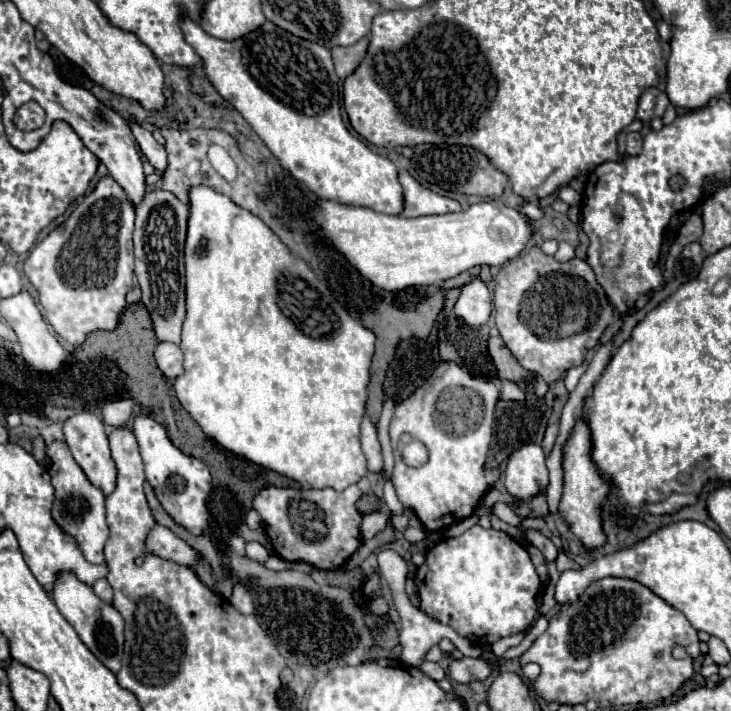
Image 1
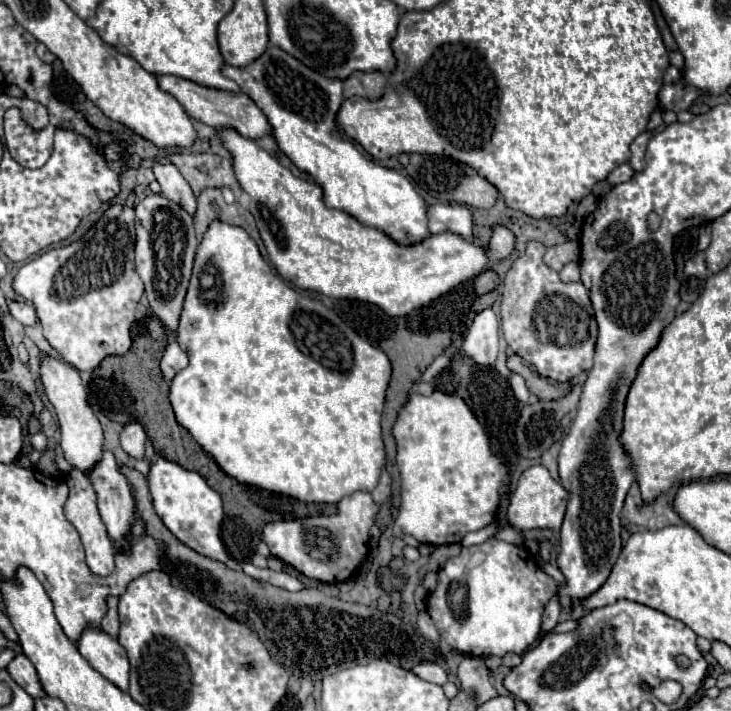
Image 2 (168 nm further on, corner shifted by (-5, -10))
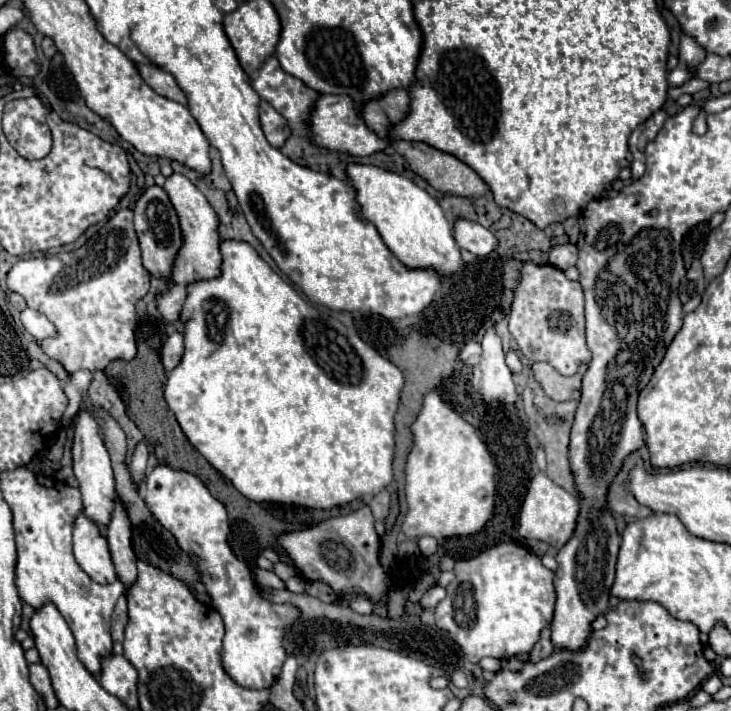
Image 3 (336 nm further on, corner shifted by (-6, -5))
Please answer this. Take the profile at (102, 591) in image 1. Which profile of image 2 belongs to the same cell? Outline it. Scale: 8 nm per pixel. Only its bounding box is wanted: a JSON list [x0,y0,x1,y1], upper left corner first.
[103,597,119,639]

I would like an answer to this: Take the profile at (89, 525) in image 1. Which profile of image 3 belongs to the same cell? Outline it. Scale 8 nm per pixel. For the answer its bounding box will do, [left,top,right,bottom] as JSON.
[74,512,116,584]

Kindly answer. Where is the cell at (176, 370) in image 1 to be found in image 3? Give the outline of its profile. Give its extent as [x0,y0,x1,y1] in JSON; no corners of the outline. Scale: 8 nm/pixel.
[162,332,184,372]

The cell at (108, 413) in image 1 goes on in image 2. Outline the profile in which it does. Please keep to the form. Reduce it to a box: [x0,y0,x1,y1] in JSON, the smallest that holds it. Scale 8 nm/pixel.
[121,423,147,459]

